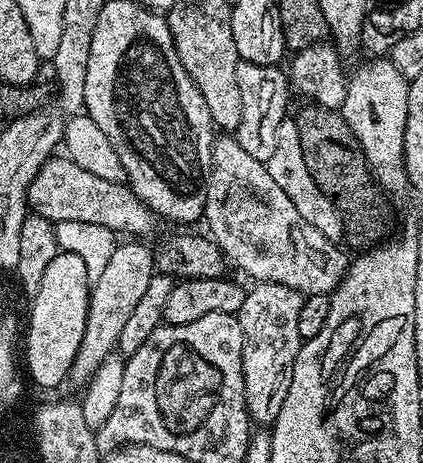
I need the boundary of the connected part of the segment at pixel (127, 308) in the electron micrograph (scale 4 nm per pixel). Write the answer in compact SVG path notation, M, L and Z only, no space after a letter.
M119 243L112 250L112 258L108 258L108 263L100 273L100 278L92 281L90 301L87 306L87 325L84 326L83 341L80 342L75 358L71 362L68 377L70 384L72 382L78 386L85 386L97 367L115 351L120 330L124 330L132 309L136 307L136 302L140 302L144 289L148 287L148 282L152 282L156 274L152 250L144 245L147 243L126 243L130 244Z

